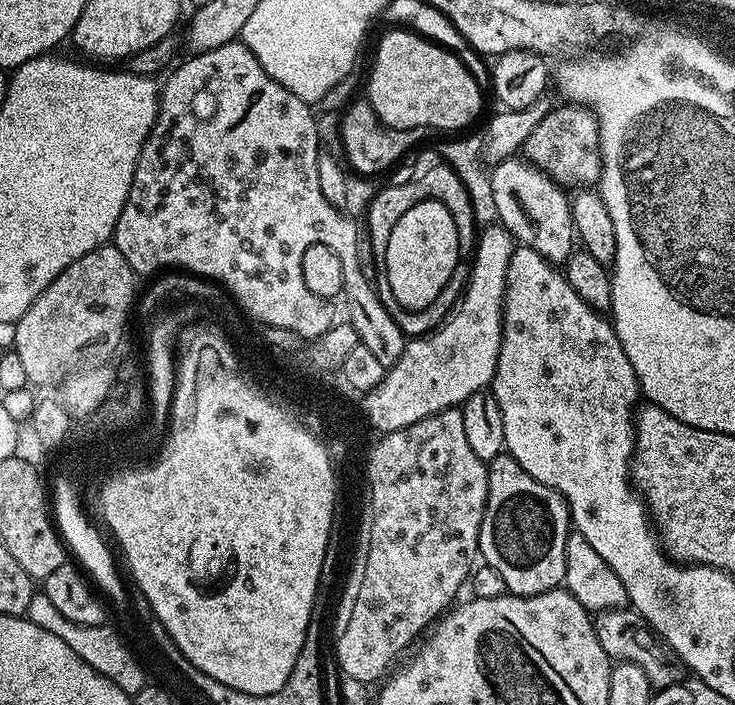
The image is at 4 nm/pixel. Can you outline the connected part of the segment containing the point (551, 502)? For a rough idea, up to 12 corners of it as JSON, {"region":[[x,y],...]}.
{"region":[[487,461],[483,563],[513,596],[561,587],[568,503]]}

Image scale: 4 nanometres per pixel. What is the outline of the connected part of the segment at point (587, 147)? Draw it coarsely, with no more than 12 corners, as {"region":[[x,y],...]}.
{"region":[[564,102],[534,126],[523,159],[565,189],[600,179],[600,127]]}

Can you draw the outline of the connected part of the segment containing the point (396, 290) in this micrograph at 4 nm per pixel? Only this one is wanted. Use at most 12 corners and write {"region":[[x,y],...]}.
{"region":[[440,201],[398,218],[386,245],[390,290],[422,311],[462,264]]}

